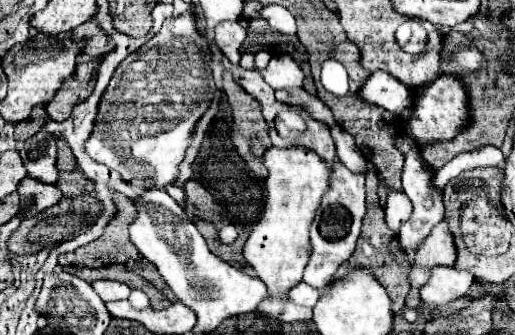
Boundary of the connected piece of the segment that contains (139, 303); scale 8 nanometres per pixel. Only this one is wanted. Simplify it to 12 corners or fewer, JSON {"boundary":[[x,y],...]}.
{"boundary":[[133,289],[129,303],[135,309],[149,307],[149,297]]}

